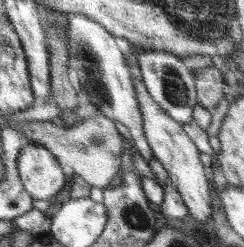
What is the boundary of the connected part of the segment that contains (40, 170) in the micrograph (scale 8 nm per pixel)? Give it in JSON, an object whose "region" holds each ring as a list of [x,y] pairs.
{"region":[[[26,142],[17,158],[17,171],[23,187],[35,199],[48,200],[67,184],[57,158],[41,144]]]}

